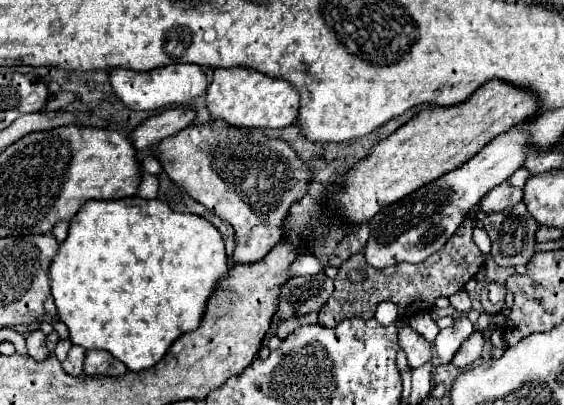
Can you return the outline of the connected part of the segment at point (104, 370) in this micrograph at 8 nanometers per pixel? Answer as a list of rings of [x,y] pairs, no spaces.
[[[86,351],[84,373],[86,375],[124,375],[128,367],[108,355],[106,351]]]

